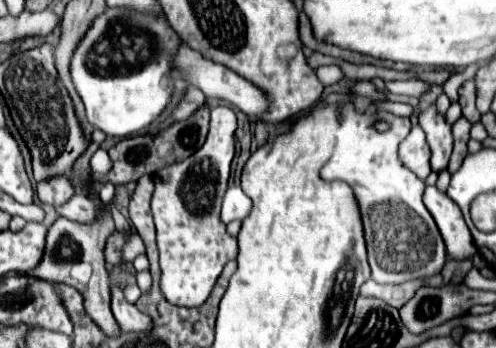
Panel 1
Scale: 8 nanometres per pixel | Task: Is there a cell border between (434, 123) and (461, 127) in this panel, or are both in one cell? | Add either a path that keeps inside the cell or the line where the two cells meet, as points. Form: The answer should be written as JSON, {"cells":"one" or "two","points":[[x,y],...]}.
{"cells":"two","points":[[447,168],[453,152],[454,145],[454,137],[452,134],[453,124]]}

